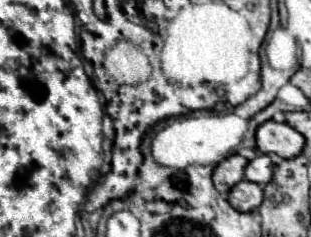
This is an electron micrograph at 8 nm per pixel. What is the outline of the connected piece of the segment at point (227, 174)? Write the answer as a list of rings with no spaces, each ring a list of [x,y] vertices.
[[[231,155],[223,159],[213,169],[213,183],[219,193],[227,193],[235,183],[243,179],[243,169],[247,165],[247,159],[241,155]]]

